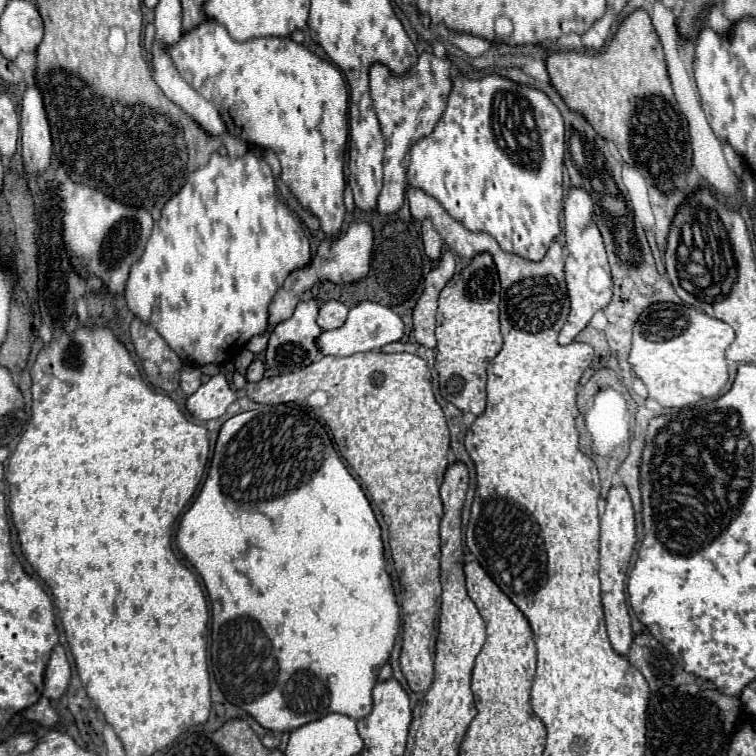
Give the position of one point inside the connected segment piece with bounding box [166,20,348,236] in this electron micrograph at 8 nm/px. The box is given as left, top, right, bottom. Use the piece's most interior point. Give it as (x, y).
(285, 98)

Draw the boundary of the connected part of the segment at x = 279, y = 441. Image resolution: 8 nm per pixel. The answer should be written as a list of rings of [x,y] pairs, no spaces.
[[[278,404],[260,406],[256,410],[240,412],[228,418],[222,424],[216,440],[208,478],[192,506],[180,518],[176,544],[202,576],[209,601],[212,602],[212,670],[220,690],[232,704],[252,714],[260,726],[274,732],[290,732],[312,720],[324,718],[330,712],[346,714],[354,720],[362,720],[366,714],[370,714],[372,688],[378,680],[380,668],[388,662],[394,648],[394,640],[400,628],[400,610],[390,574],[386,572],[382,530],[372,512],[372,506],[360,484],[338,458],[324,426],[312,416],[312,412],[296,404]]]

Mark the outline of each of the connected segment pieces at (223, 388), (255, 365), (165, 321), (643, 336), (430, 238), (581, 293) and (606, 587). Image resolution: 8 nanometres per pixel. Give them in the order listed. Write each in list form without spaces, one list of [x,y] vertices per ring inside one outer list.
[[[216,374],[188,396],[186,408],[196,420],[212,420],[220,418],[232,402],[236,402],[236,394],[230,390],[226,376]]]
[[[254,360],[246,370],[246,380],[258,382],[258,380],[262,380],[262,376],[264,376],[264,364],[260,360]]]
[[[216,152],[216,154],[212,154],[210,162],[204,168],[198,168],[190,174],[188,182],[182,186],[182,190],[176,196],[172,196],[166,202],[166,206],[162,208],[162,218],[154,224],[152,236],[148,240],[148,246],[146,246],[142,258],[130,270],[130,278],[128,278],[128,284],[126,284],[126,302],[128,302],[128,308],[142,322],[154,326],[160,332],[160,336],[180,356],[182,362],[198,364],[198,366],[202,366],[202,364],[220,364],[220,362],[226,362],[226,360],[234,358],[246,346],[246,342],[252,336],[264,334],[268,330],[268,306],[270,306],[274,294],[278,292],[278,288],[282,286],[282,282],[286,280],[286,276],[292,270],[302,268],[308,262],[310,262],[310,244],[308,244],[308,238],[304,234],[304,228],[302,228],[300,220],[278,200],[274,176],[272,176],[268,164],[260,158],[256,158],[250,152],[246,152],[240,158],[220,156]]]
[[[652,304],[640,314],[628,362],[644,380],[652,400],[666,408],[686,408],[700,400],[714,398],[728,382],[724,350],[734,340],[734,330],[726,322],[682,304]]]
[[[430,220],[422,222],[422,242],[424,242],[424,252],[430,260],[438,260],[442,254],[442,238],[434,230]]]
[[[570,188],[568,198],[564,202],[564,236],[566,236],[566,250],[568,250],[565,261],[565,281],[570,298],[570,316],[564,328],[560,330],[558,336],[560,344],[570,344],[576,338],[576,334],[588,326],[590,318],[598,310],[606,308],[612,298],[610,266],[592,208],[594,208],[592,198],[584,188]]]
[[[612,486],[606,496],[606,512],[600,520],[600,582],[602,582],[602,604],[604,604],[610,644],[622,656],[628,654],[628,648],[632,644],[632,628],[626,606],[624,582],[636,543],[635,513],[628,490],[624,486]]]

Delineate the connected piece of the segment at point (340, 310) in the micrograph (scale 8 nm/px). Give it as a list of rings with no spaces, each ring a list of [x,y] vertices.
[[[328,300],[320,306],[320,314],[318,314],[318,326],[322,330],[332,330],[344,324],[348,316],[348,308],[344,304],[340,304],[338,300]]]

